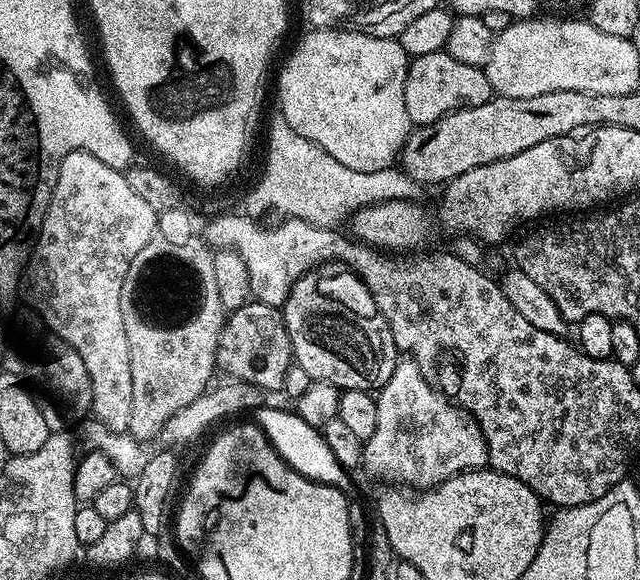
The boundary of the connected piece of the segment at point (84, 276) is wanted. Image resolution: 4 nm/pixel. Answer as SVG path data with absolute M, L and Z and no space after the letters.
M66 151L57 164L57 180L51 201L35 235L35 242L23 268L25 299L37 318L54 331L87 365L91 377L91 415L109 431L128 432L131 417L131 357L127 349L127 332L123 330L123 277L131 269L139 249L158 234L159 214L131 189L118 168L107 165L90 151Z

